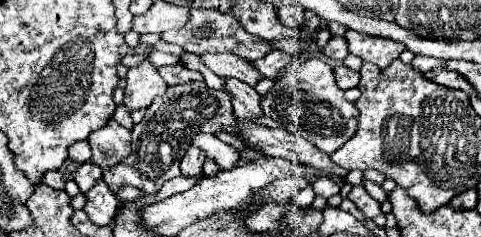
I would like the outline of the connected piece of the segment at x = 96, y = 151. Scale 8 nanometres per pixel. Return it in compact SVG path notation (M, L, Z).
M113 118L101 130L91 132L87 140L93 150L91 164L101 170L109 170L131 156L131 132L119 126Z

